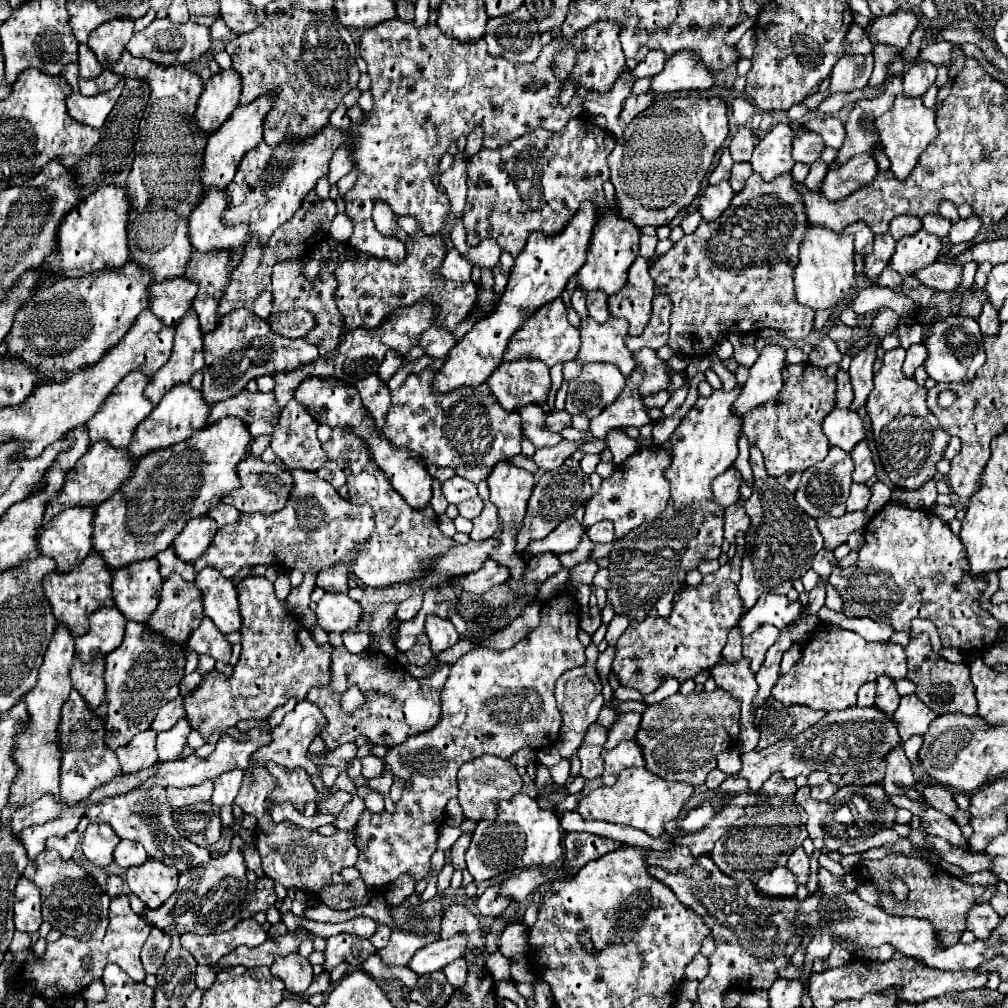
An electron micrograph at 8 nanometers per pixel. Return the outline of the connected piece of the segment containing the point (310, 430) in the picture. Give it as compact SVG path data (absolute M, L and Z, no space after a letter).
M290 400L288 406L280 412L276 430L272 432L270 448L274 450L274 454L282 460L282 464L286 468L304 468L304 470L316 472L328 460L316 438L316 428L318 428L316 420L304 410L304 406L300 406L300 402L296 402L296 400Z

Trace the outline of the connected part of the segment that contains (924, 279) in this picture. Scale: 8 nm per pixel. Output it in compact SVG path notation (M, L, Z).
M934 262L932 266L926 266L924 270L912 272L912 276L920 284L932 290L944 290L944 292L950 292L960 284L960 274L962 274L962 266L952 266L944 262Z

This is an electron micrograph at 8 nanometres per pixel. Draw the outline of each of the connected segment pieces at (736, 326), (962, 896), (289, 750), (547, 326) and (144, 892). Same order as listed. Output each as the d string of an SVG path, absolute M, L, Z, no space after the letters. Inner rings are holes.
M752 174L746 188L732 198L728 210L716 220L716 226L712 226L712 222L702 222L694 234L682 236L668 254L660 256L650 266L656 292L668 294L672 300L668 346L676 354L686 358L706 356L714 346L726 340L728 334L746 336L772 328L796 342L804 340L814 330L814 310L796 302L792 282L798 244L804 236L804 226L808 226L808 218L804 218L804 202L800 202L800 194L792 190L792 182L792 174L784 174L784 178L774 178L772 182L762 180L760 174Z
M886 854L882 860L864 860L860 870L860 874L864 874L864 880L872 882L878 892L880 892L880 908L886 914L898 914L898 916L912 916L912 918L926 918L932 926L934 932L938 936L938 944L940 946L954 946L962 932L964 932L964 914L968 912L968 908L972 908L976 904L976 898L984 892L982 886L968 886L962 884L958 878L950 876L946 870L942 870L941 866L922 860L916 856L904 856L904 854ZM888 874L900 874L900 878L906 882L910 894L908 894L908 902L896 904L890 888L888 888Z
M304 700L300 704L296 704L296 708L292 712L288 712L282 720L280 726L276 726L276 730L272 732L274 742L264 746L264 750L260 750L260 754L254 754L254 758L250 760L248 770L252 770L254 764L268 764L270 760L274 760L276 764L282 764L286 768L304 768L308 772L314 772L316 766L312 766L306 758L306 750L312 744L312 740L324 730L324 726L328 724L328 720L324 718L324 714L320 712L320 708L316 704L312 704L310 700Z
M556 298L542 308L538 308L522 326L510 336L510 342L504 352L504 362L512 362L518 358L538 358L542 360L548 368L552 368L558 362L568 362L574 360L580 348L580 336L576 334L576 328L568 324L566 320L566 306L562 298Z
M146 860L140 866L132 866L126 872L126 882L148 908L160 908L176 890L178 872L172 866L166 866L156 860Z

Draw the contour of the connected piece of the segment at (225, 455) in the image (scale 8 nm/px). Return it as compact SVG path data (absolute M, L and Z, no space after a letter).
M224 418L216 422L216 426L198 430L192 434L192 438L188 438L188 442L172 446L172 450L156 450L156 454L148 454L148 458L140 458L130 480L122 484L116 494L108 498L108 502L96 506L92 546L104 558L106 566L114 572L132 562L154 558L158 552L166 550L172 544L188 520L208 514L208 510L212 510L212 506L216 506L224 494L236 490L240 484L236 480L236 466L246 456L248 444L250 434L244 430L244 424L236 422L236 418Z

